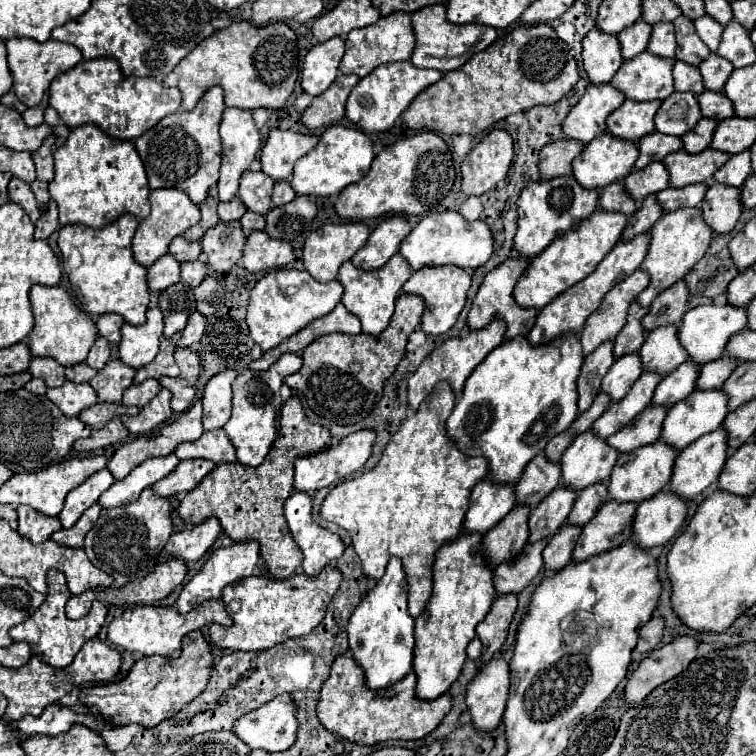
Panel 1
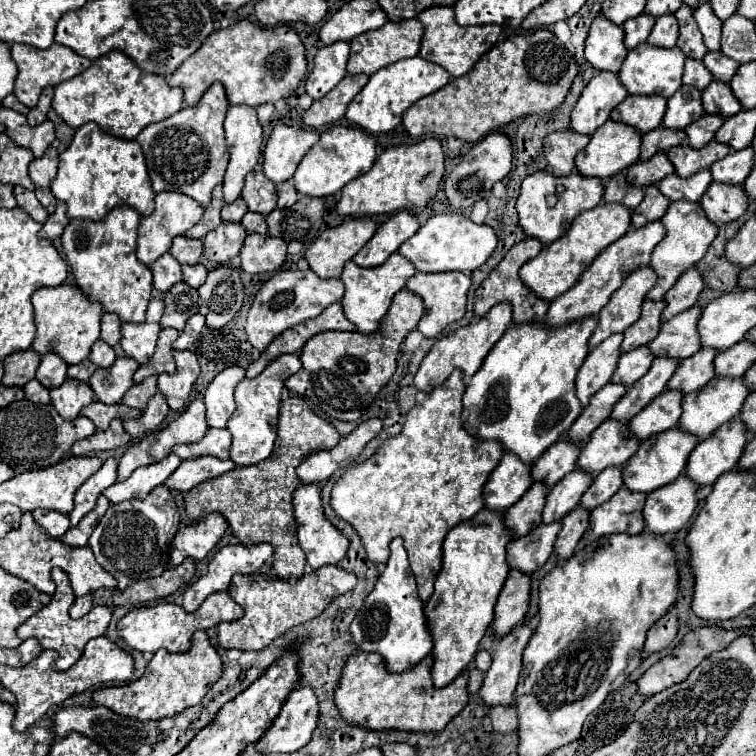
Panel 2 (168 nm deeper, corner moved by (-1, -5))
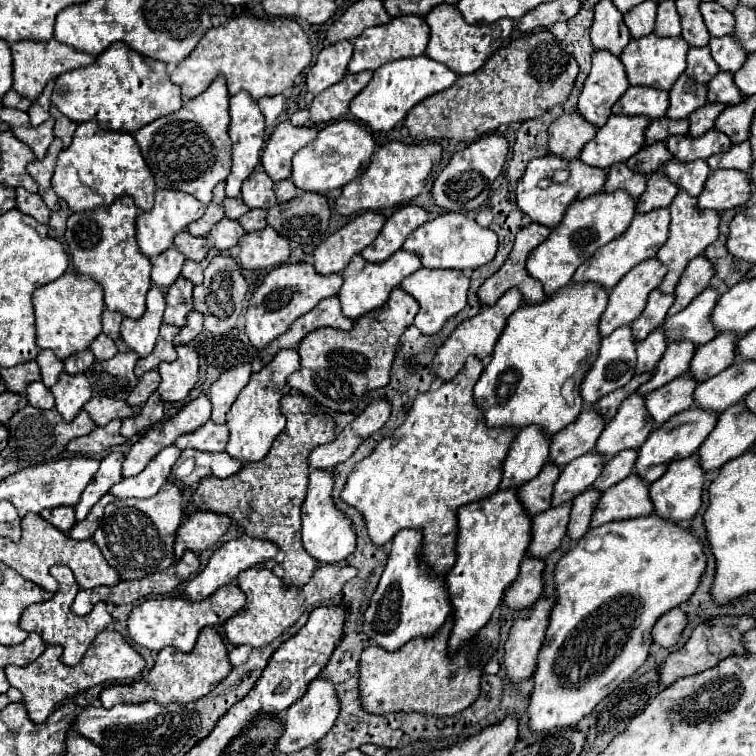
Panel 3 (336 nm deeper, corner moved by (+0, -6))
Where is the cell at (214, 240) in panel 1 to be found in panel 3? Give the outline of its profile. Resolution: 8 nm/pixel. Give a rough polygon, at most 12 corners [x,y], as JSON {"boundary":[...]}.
{"boundary":[[222,218],[210,238],[216,250],[228,252],[244,236],[238,220]]}

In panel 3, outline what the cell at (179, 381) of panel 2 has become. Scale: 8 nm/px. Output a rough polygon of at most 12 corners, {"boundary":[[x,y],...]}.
{"boundary":[[176,346],[178,358],[158,366],[158,392],[180,402],[198,380],[198,354]]}

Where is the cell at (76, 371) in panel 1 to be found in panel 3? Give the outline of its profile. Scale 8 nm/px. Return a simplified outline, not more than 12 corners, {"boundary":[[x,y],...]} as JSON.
{"boundary":[[90,350],[72,354],[64,360],[68,374],[84,372],[94,362]]}

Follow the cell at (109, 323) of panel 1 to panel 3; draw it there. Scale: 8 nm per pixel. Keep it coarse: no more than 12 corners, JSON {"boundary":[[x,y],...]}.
{"boundary":[[104,310],[102,332],[116,340],[120,336],[122,314]]}

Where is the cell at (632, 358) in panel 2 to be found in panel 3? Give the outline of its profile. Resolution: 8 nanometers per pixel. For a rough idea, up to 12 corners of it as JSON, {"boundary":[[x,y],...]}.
{"boundary":[[662,326],[638,342],[636,374],[652,372],[668,342]]}

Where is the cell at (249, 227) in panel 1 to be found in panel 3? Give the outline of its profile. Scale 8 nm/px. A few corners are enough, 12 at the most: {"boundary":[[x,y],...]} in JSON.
{"boundary":[[248,210],[238,222],[246,232],[266,226],[266,210]]}

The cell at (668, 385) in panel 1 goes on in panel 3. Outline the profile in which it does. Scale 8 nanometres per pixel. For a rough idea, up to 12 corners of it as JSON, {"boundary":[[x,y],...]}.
{"boundary":[[720,332],[690,362],[704,382],[736,358],[738,334]]}

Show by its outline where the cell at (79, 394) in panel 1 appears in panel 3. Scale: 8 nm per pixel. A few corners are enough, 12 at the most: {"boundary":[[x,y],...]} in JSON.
{"boundary":[[62,372],[50,390],[64,420],[92,398],[84,374]]}

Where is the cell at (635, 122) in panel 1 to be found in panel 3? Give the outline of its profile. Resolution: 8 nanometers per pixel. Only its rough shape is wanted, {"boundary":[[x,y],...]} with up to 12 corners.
{"boundary":[[630,86],[612,106],[614,114],[660,118],[668,92]]}

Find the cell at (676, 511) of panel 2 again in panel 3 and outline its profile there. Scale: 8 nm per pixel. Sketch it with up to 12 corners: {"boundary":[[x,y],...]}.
{"boundary":[[698,454],[676,460],[650,484],[654,512],[690,520],[702,506]]}

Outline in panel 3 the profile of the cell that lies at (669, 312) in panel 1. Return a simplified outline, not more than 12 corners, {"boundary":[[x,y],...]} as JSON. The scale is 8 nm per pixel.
{"boundary":[[706,256],[686,266],[668,316],[684,310],[712,280]]}

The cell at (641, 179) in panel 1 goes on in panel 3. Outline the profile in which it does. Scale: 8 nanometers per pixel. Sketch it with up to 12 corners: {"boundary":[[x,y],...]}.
{"boundary":[[664,142],[644,146],[626,164],[634,172],[652,174],[672,154]]}

